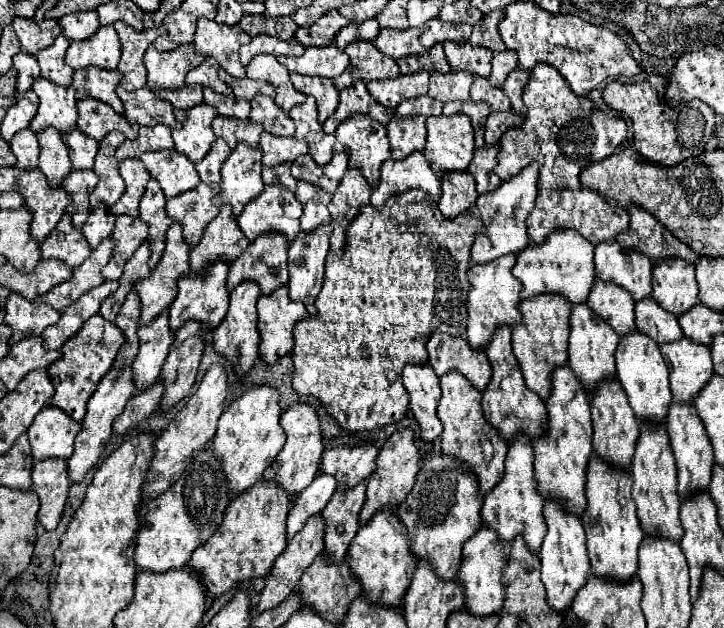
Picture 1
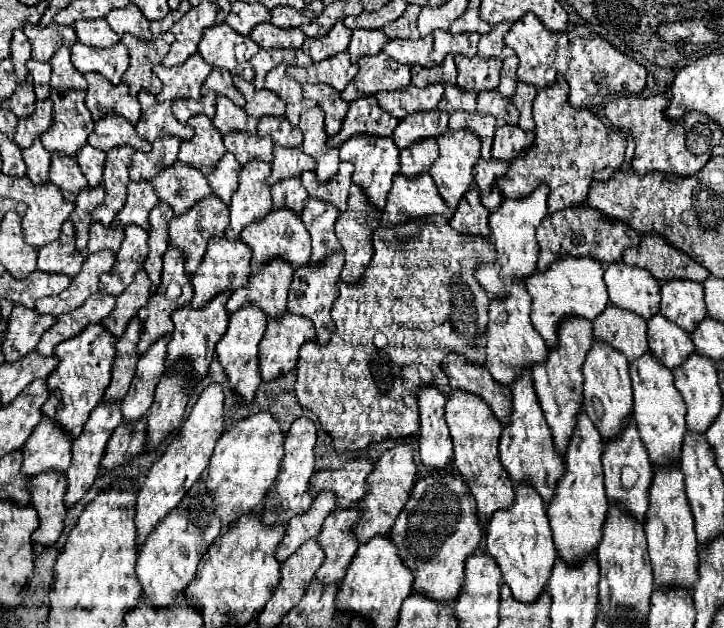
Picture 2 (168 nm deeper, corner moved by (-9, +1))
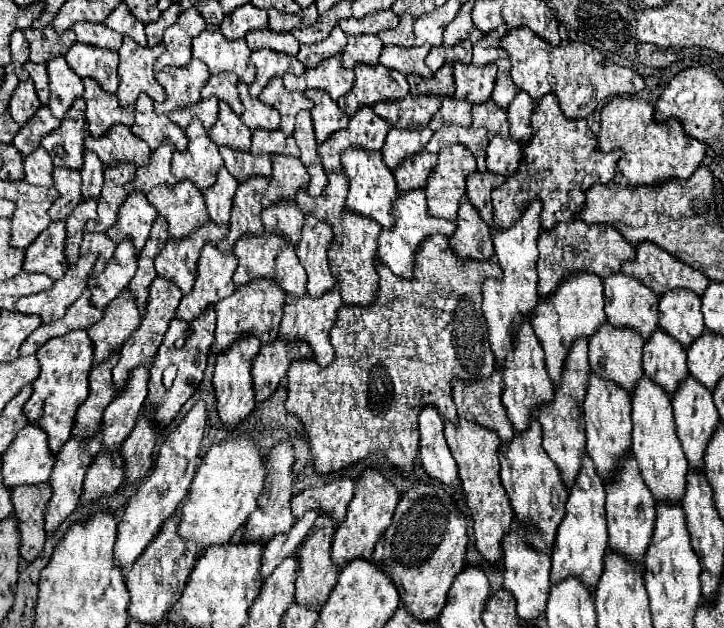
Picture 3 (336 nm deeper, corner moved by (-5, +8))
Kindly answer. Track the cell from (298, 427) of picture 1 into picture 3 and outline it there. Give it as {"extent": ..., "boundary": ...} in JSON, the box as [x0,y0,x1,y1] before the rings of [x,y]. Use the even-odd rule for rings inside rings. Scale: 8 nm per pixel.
{"extent":[244,442,294,542],"boundary":[[[278,442],[270,454],[268,454],[268,460],[266,460],[266,486],[264,486],[264,494],[260,496],[260,502],[258,502],[258,508],[250,514],[248,522],[246,522],[246,532],[244,532],[244,538],[248,542],[254,542],[254,540],[262,540],[262,542],[268,542],[272,536],[276,534],[282,534],[282,532],[288,532],[294,524],[294,516],[292,516],[292,510],[290,510],[290,500],[292,500],[292,482],[294,482],[294,472],[292,472],[292,466],[294,466],[294,448],[290,442]]]}

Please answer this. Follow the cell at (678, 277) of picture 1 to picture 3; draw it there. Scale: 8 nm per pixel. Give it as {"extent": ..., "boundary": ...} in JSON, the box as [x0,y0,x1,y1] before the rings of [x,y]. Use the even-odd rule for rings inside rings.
{"extent":[658,290,704,348],"boundary":[[[672,290],[672,294],[664,294],[658,310],[660,328],[674,336],[684,348],[688,348],[704,332],[700,298],[696,298],[690,290]]]}

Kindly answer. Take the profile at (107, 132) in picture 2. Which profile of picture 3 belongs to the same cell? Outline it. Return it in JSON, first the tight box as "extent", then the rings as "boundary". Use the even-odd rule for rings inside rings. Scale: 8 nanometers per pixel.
{"extent":[84,126,150,166],"boundary":[[[112,126],[108,134],[100,138],[84,138],[84,146],[98,154],[104,164],[118,164],[118,162],[132,162],[136,166],[144,166],[150,156],[150,146],[136,138],[128,126]]]}

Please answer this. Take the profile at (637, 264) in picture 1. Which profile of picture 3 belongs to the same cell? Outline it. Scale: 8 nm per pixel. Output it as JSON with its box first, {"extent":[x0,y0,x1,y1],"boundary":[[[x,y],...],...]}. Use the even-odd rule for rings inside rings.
{"extent":[604,274,658,340],"boundary":[[[612,274],[604,280],[606,316],[614,326],[636,328],[644,340],[658,328],[658,298],[636,278]]]}

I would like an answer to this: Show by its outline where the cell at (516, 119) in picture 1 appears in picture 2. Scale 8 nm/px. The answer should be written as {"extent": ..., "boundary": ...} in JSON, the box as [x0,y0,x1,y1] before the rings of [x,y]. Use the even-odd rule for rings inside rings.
{"extent":[492,125,534,161],"boundary":[[[500,125],[496,129],[492,157],[498,161],[512,161],[520,151],[528,149],[534,141],[534,133],[528,133],[514,125]]]}

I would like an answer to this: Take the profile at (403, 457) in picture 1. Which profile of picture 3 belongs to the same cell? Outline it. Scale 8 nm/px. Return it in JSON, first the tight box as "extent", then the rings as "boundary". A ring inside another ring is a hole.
{"extent":[332,466,400,566],"boundary":[[[376,466],[366,468],[362,472],[360,480],[356,482],[354,498],[348,504],[346,518],[336,528],[336,534],[334,534],[334,540],[332,540],[332,560],[334,560],[334,564],[344,566],[346,562],[350,562],[354,558],[370,558],[372,550],[374,550],[374,544],[378,542],[380,534],[384,534],[384,530],[392,522],[392,514],[394,514],[394,508],[396,508],[398,500],[400,500],[400,492],[392,484],[392,480],[388,480]]]}

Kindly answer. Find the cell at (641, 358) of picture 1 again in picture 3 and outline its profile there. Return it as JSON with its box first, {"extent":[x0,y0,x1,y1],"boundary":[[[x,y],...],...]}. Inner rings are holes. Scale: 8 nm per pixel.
{"extent":[632,376,688,502],"boundary":[[[642,376],[632,392],[632,452],[638,460],[642,478],[656,500],[674,502],[682,500],[684,486],[686,486],[686,472],[688,472],[688,460],[684,458],[680,440],[676,438],[676,422],[672,414],[672,400],[652,378]]]}

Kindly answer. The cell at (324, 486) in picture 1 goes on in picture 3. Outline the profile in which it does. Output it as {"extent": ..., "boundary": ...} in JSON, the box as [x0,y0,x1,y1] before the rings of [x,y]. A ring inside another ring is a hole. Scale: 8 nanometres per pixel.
{"extent":[262,510,318,578],"boundary":[[[308,510],[300,520],[294,522],[292,530],[288,534],[278,534],[276,538],[268,540],[264,546],[264,556],[262,556],[262,576],[266,578],[268,574],[272,574],[272,570],[292,552],[296,552],[300,548],[300,544],[306,540],[308,530],[312,528],[314,520],[318,516],[318,510]]]}

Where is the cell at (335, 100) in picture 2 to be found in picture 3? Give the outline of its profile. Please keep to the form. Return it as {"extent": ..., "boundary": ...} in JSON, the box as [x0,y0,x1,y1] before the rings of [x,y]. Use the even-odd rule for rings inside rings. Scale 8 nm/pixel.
{"extent":[304,90,348,144],"boundary":[[[306,90],[304,94],[314,102],[312,120],[318,144],[322,144],[332,132],[348,126],[348,116],[336,102],[332,102],[332,98],[328,98],[328,94],[324,94],[322,90]]]}

